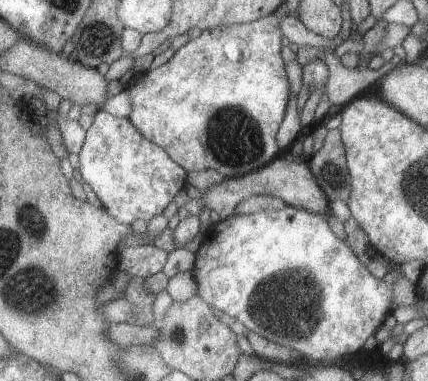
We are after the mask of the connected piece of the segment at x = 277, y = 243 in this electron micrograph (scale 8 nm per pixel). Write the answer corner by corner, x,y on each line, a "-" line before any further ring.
286,205
280,210
221,219
195,247
199,293
214,308
240,320
250,331
293,348
312,363
355,355
390,315
391,285
371,275
348,244
335,236
324,216
305,208

